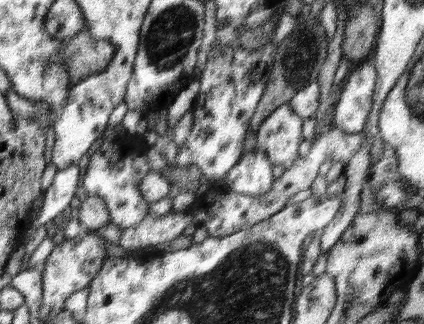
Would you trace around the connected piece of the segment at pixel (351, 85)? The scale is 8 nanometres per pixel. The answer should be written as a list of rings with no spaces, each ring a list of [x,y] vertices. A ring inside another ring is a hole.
[[[371,59],[354,66],[331,109],[331,125],[344,133],[362,133],[374,106],[376,86],[378,70]]]

